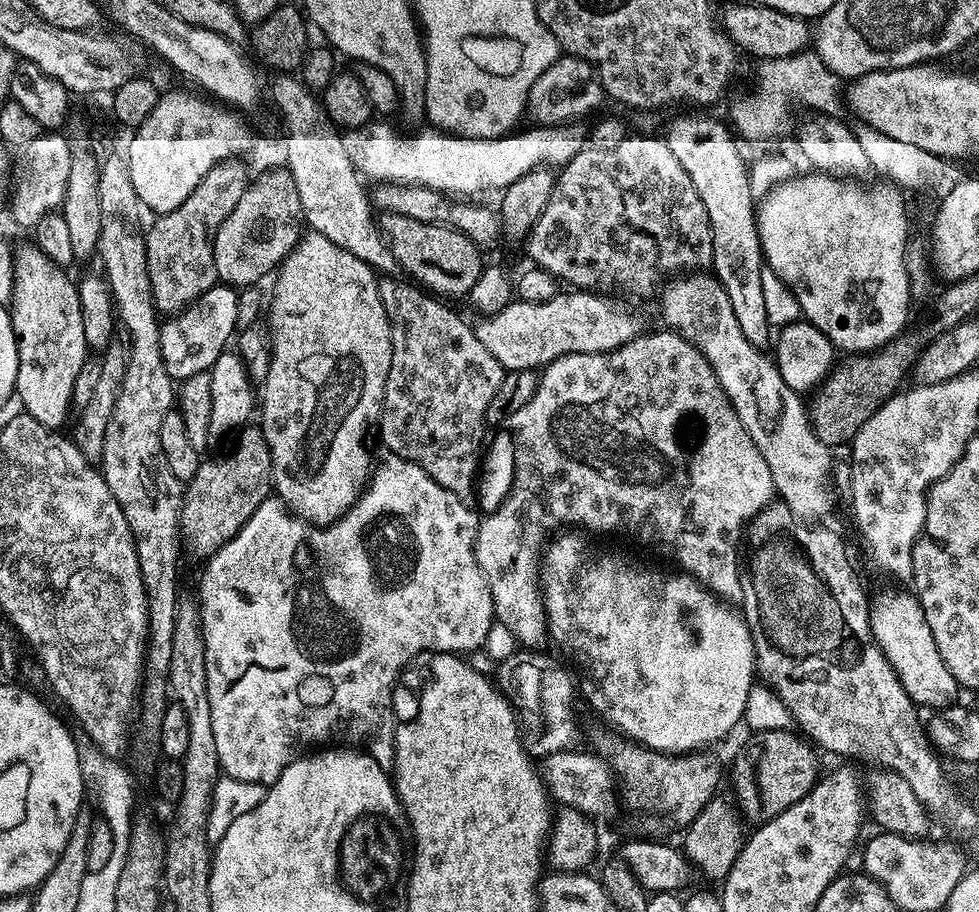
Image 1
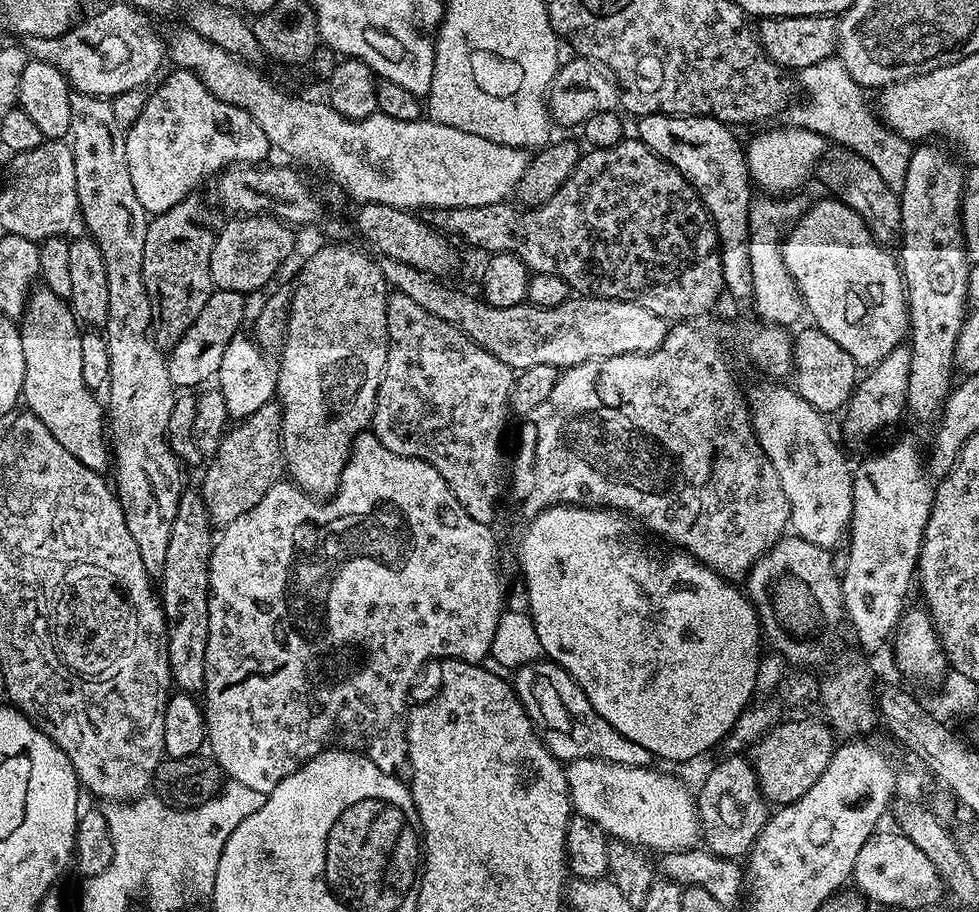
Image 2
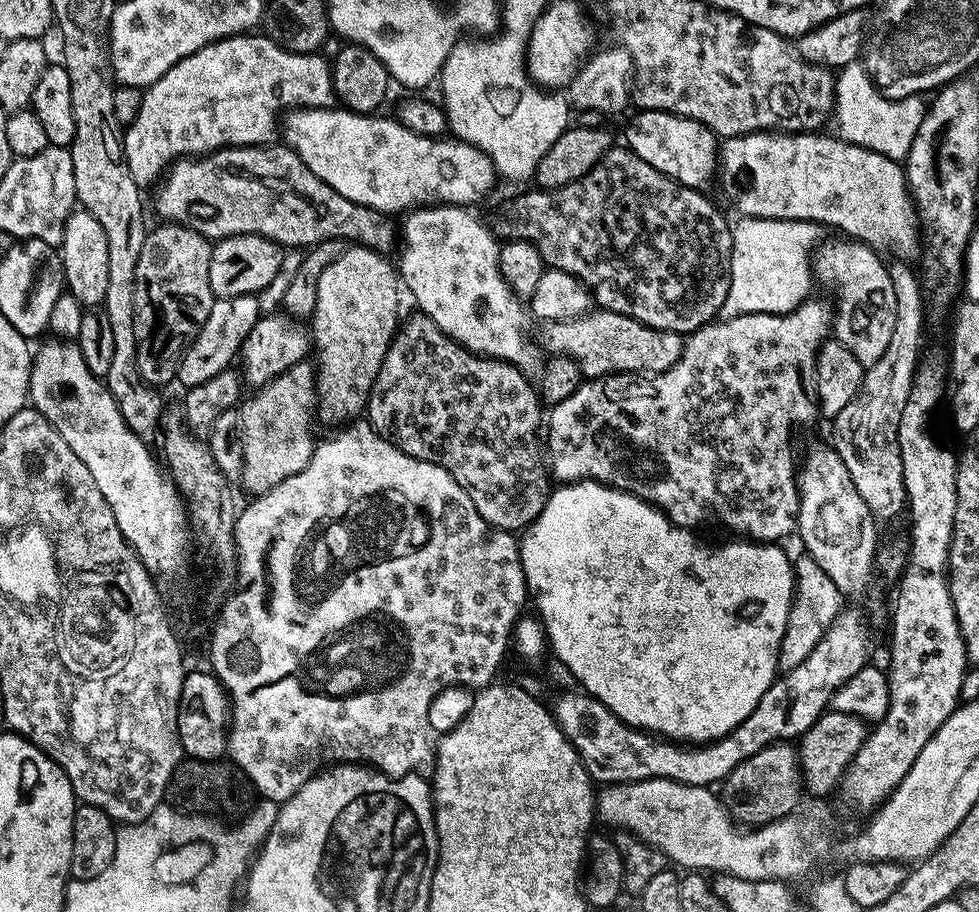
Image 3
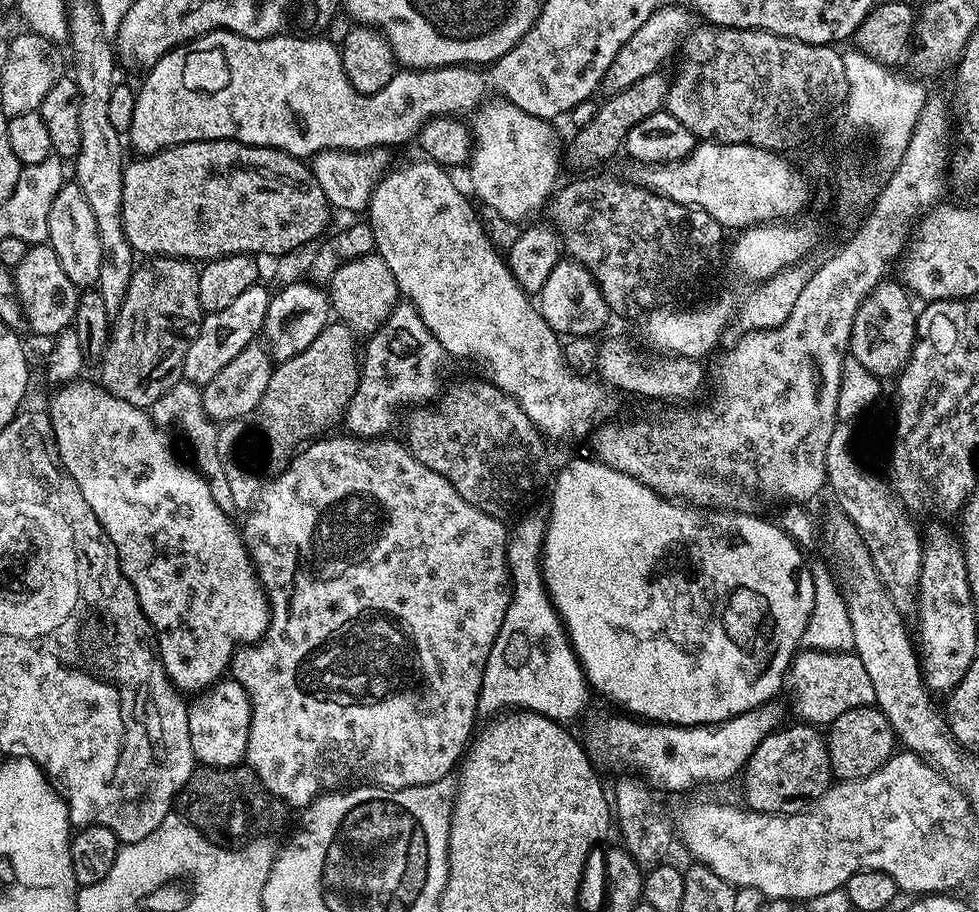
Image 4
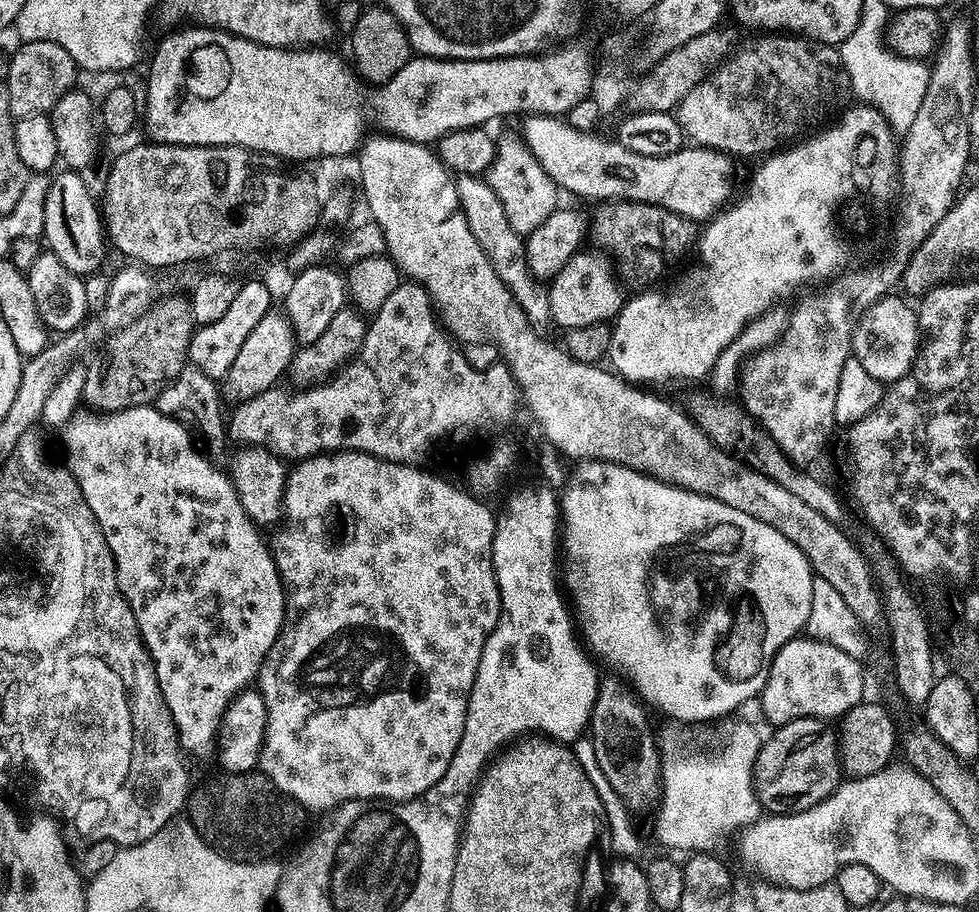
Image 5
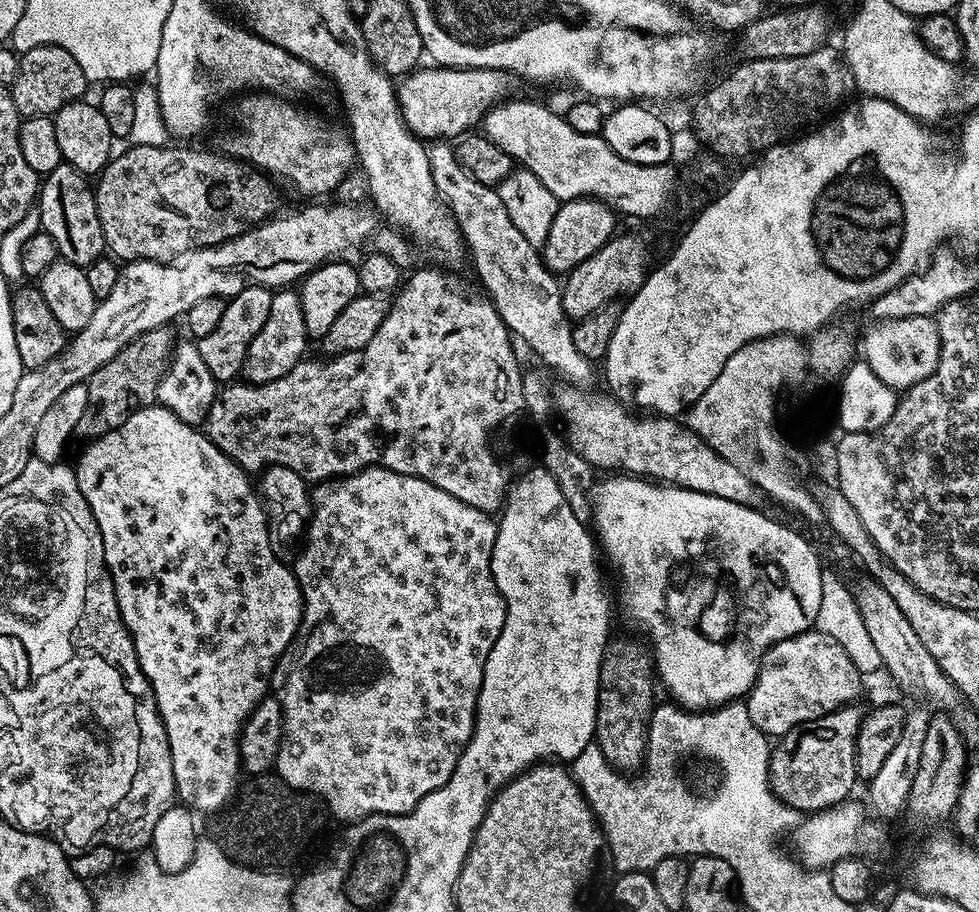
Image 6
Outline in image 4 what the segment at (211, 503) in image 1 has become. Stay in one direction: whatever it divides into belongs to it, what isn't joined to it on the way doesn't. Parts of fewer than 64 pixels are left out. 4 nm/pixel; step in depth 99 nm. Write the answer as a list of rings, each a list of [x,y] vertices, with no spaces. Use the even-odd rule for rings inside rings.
[[[329,322],[322,334],[318,334],[318,338],[314,338],[314,342],[310,342],[310,346],[302,350],[302,354],[294,354],[294,358],[279,361],[273,367],[270,386],[266,386],[266,394],[262,394],[262,402],[254,420],[260,423],[260,432],[268,443],[268,460],[276,470],[287,468],[301,446],[307,445],[313,438],[323,437],[329,430],[335,429],[332,427],[339,420],[345,419],[348,407],[352,405],[356,387],[360,384],[361,365],[358,363],[355,339],[357,340],[357,337],[347,324]]]

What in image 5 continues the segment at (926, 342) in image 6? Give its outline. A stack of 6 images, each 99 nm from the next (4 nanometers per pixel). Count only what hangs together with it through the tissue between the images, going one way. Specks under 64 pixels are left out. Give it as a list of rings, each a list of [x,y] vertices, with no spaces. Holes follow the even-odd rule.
[[[889,294],[880,297],[857,320],[852,334],[852,355],[858,358],[858,362],[862,362],[862,366],[866,366],[869,374],[874,374],[874,378],[878,378],[882,382],[891,382],[902,378],[912,368],[912,363],[916,360],[918,341],[921,336],[922,333],[918,327],[918,316],[913,305],[911,308],[906,301],[899,300],[896,294]]]

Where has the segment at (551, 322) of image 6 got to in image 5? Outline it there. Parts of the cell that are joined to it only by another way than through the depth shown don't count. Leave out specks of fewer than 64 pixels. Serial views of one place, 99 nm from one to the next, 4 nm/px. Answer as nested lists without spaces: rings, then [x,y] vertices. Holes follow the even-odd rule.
[[[462,176],[459,177],[458,187],[460,208],[466,214],[466,222],[470,222],[470,234],[478,238],[478,246],[482,246],[486,258],[490,258],[490,266],[494,266],[494,274],[502,278],[502,282],[510,290],[518,306],[522,306],[522,310],[533,325],[540,326],[543,320],[547,321],[550,317],[548,290],[532,277],[530,268],[526,266],[525,237],[517,234],[514,226],[510,226],[506,218],[506,210],[502,210],[502,204],[498,202],[498,196],[483,179],[475,176]]]

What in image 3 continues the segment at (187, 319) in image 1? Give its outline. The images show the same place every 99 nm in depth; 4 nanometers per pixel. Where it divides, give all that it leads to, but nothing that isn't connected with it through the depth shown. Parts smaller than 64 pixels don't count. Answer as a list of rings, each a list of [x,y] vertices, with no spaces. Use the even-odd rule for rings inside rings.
[[[255,295],[235,296],[234,298],[216,298],[213,302],[213,309],[205,324],[196,333],[196,337],[180,360],[178,380],[184,383],[185,389],[198,386],[206,382],[206,378],[214,378],[214,374],[225,371],[228,364],[237,359],[240,354],[240,347],[244,345],[246,334],[254,330],[254,326],[261,318],[259,302]]]

